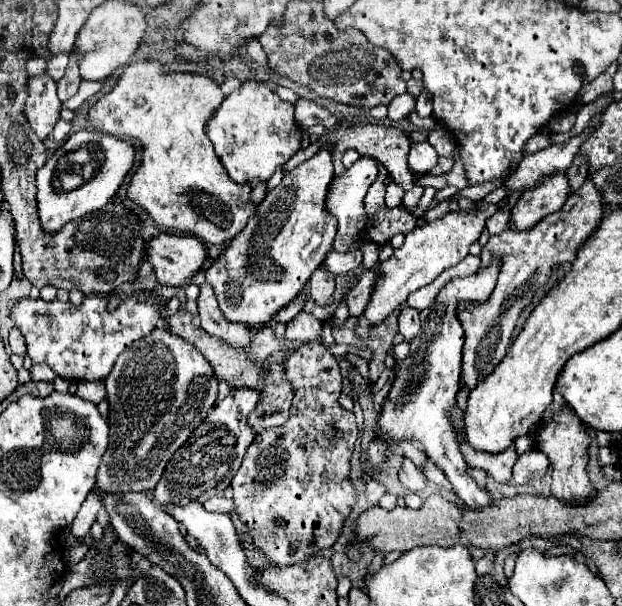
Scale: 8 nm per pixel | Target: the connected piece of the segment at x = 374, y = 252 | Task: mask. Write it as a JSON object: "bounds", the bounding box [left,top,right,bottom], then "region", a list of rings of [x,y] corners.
{"bounds":[360,242,378,268],"region":[[[368,242],[368,244],[362,244],[360,246],[362,252],[364,252],[364,268],[374,268],[374,264],[378,264],[378,244],[374,242]]]}

